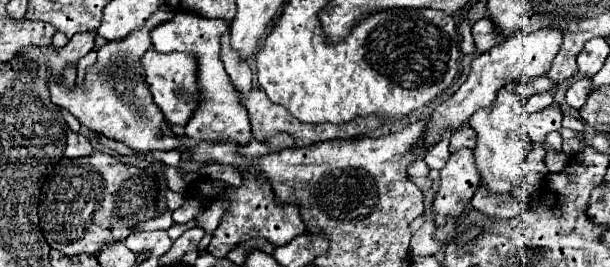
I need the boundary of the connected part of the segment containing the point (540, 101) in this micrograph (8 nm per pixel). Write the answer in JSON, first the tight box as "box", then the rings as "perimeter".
{"box":[526,85,558,113],"perimeter":[[[554,85],[554,89],[550,89],[550,91],[546,91],[546,93],[536,93],[536,95],[532,95],[532,97],[526,101],[526,109],[528,109],[530,113],[534,113],[534,111],[540,111],[540,109],[548,107],[548,105],[552,103],[552,97],[554,97],[556,89],[558,89],[558,87]]]}

